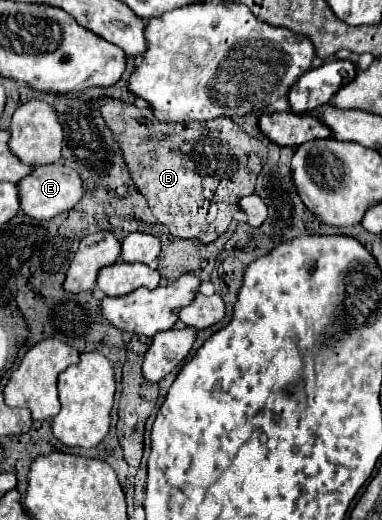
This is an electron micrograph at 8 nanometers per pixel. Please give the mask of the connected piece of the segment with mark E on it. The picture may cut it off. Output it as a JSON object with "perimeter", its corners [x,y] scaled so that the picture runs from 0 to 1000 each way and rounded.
{"perimeter":[[[136,313],[136,317],[105,317],[89,321],[89,329],[79,337],[68,337],[68,344],[52,344],[42,352],[47,360],[47,383],[52,383],[52,402],[84,417],[84,421],[136,421],[168,406],[183,406],[215,379],[215,348],[204,340],[199,329],[188,329],[183,321],[168,321],[157,313]]]}

